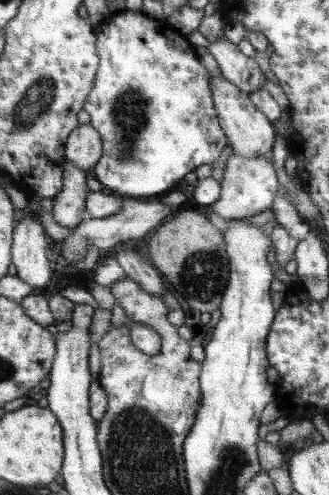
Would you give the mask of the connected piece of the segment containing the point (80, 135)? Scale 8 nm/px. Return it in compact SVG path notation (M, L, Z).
M89 123L79 124L70 131L66 156L85 173L92 172L102 154L100 133Z

